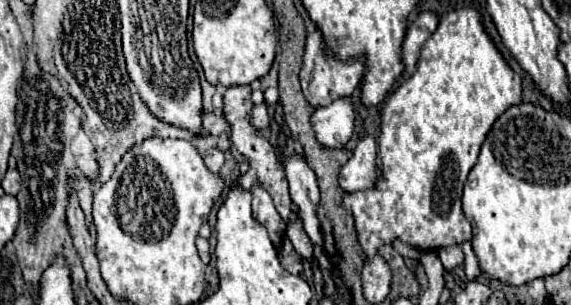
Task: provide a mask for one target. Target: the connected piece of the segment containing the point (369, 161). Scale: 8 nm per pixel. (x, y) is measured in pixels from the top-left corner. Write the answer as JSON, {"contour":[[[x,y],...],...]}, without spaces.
{"contour":[[[365,136],[341,170],[339,184],[343,186],[343,190],[357,192],[357,190],[375,188],[377,186],[375,158],[377,158],[377,144],[373,138]]]}

